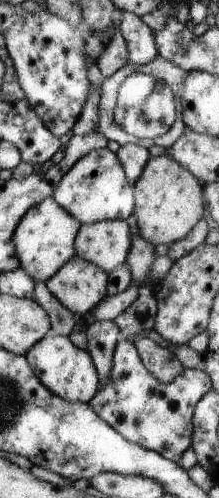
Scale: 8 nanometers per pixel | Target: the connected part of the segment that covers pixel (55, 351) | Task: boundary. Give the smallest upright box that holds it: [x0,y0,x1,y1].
[24,333,99,403]

